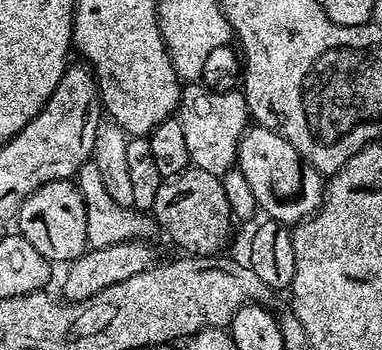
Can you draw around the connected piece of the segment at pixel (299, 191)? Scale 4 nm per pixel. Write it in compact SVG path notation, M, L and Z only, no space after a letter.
M249 125L241 137L240 145L236 150L236 161L242 176L246 176L246 184L250 184L250 192L254 192L254 200L261 211L264 210L273 222L285 224L299 224L305 218L312 217L320 208L326 193L326 182L320 171L306 165L304 157L278 132L274 132L265 126Z

